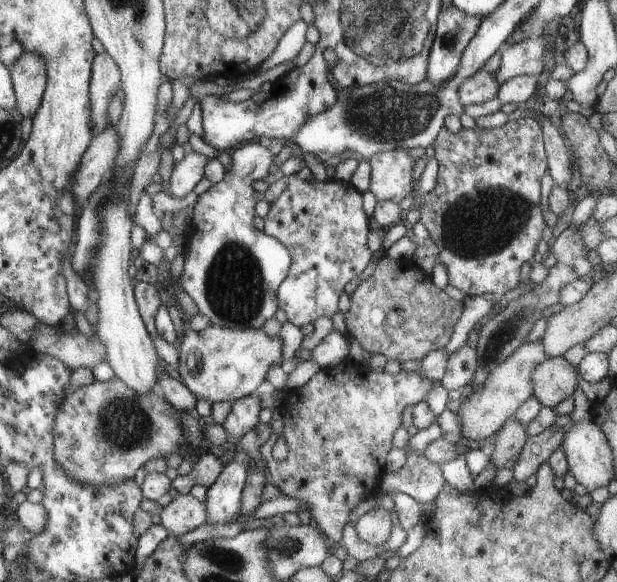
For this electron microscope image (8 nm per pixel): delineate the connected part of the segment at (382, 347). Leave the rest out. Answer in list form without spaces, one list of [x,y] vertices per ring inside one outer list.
[[[379,258],[373,274],[358,285],[350,298],[351,305],[345,317],[350,338],[358,341],[370,354],[384,354],[387,360],[397,360],[400,364],[406,360],[422,360],[430,351],[445,347],[464,310],[463,301],[452,300],[444,289],[434,284],[432,273],[426,273],[408,258]]]

